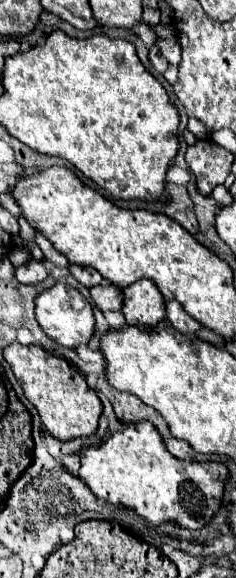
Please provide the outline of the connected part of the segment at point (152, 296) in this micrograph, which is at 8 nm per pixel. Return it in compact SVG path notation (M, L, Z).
M138 280L122 290L124 306L122 314L126 324L138 324L142 328L154 328L164 320L164 300L152 280Z

